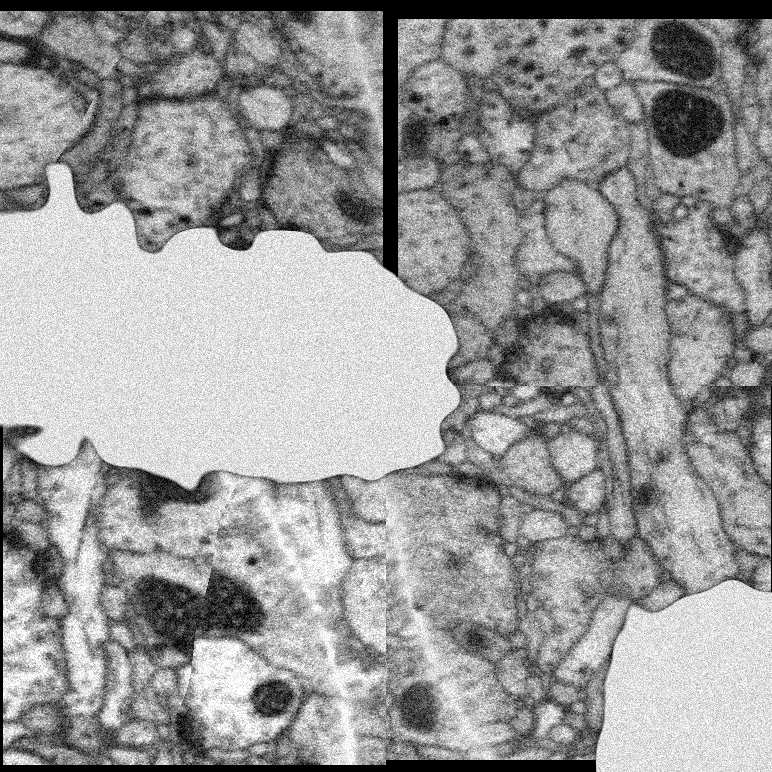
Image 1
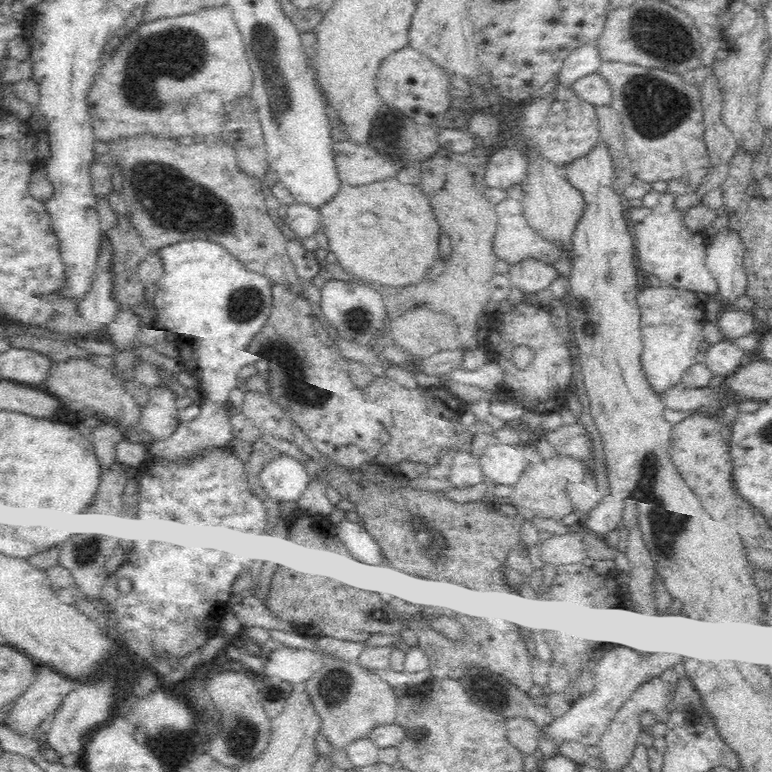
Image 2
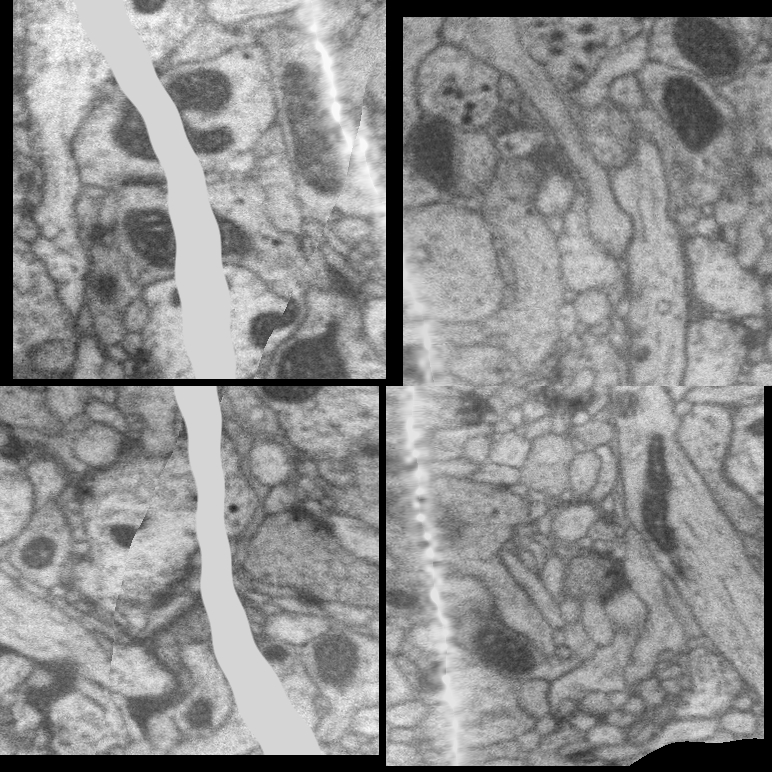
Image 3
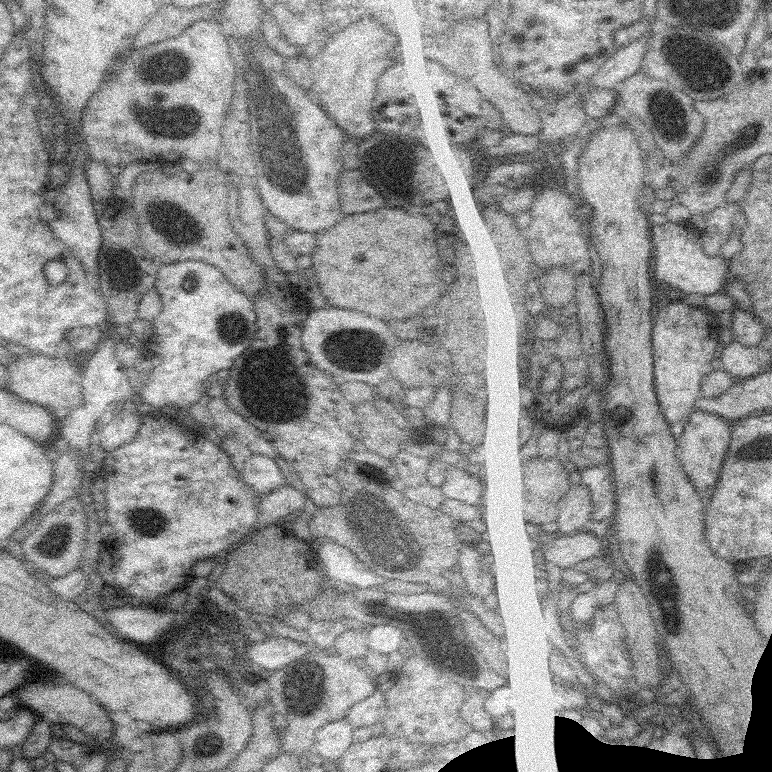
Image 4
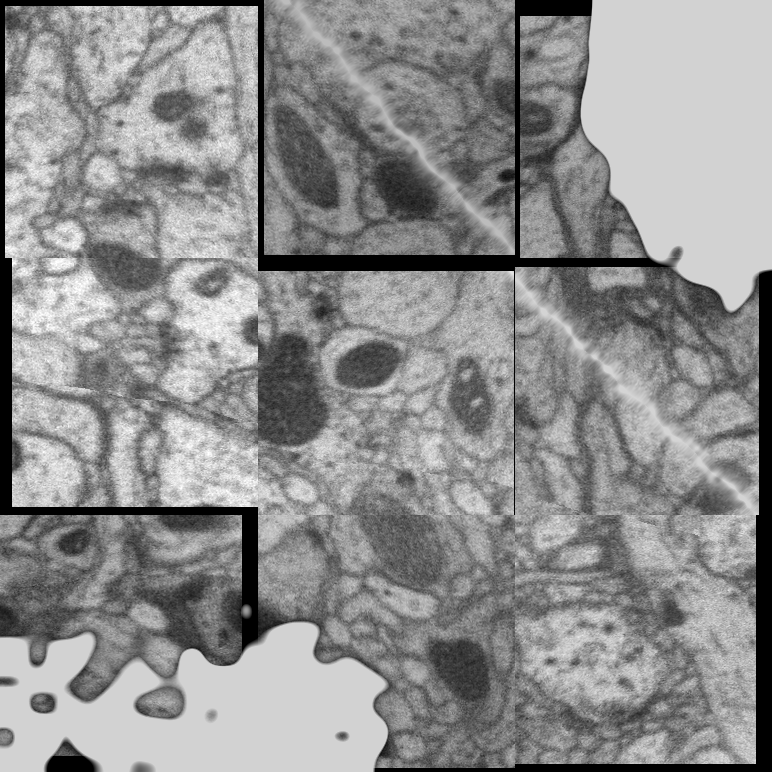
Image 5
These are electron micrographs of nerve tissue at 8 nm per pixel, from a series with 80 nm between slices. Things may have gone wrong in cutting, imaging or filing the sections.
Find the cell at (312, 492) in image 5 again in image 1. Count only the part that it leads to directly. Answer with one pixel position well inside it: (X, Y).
(267, 110)

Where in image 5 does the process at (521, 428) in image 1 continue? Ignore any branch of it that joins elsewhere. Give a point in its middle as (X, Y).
(466, 496)

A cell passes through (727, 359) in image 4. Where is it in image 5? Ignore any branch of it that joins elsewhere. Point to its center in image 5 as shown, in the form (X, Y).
(694, 366)

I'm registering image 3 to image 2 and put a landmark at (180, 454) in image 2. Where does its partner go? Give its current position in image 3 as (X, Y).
(127, 478)

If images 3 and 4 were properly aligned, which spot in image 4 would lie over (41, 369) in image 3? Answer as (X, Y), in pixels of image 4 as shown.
(61, 345)

